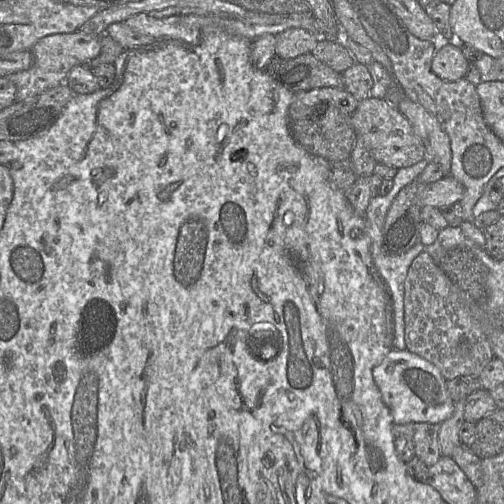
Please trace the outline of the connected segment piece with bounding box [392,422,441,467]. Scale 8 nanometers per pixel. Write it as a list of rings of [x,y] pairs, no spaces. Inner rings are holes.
[[[423,422],[393,424],[392,434],[409,439],[414,444],[415,455],[429,467],[441,457],[439,425]]]

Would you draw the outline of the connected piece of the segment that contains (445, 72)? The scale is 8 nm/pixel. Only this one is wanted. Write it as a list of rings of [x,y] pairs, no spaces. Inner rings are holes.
[[[447,44],[440,48],[433,56],[431,69],[441,79],[454,82],[464,78],[468,60],[462,50],[454,45]]]

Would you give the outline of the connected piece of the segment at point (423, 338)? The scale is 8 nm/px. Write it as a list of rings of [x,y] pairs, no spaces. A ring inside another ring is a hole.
[[[424,251],[411,263],[404,281],[406,349],[433,363],[446,380],[460,376],[479,377],[494,358],[488,328],[470,314],[465,305],[467,295]]]

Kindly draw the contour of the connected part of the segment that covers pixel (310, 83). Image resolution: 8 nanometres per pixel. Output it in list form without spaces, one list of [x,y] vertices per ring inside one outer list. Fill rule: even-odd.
[[[312,53],[291,59],[275,55],[264,70],[293,93],[316,88],[345,89],[342,73],[336,72]]]

